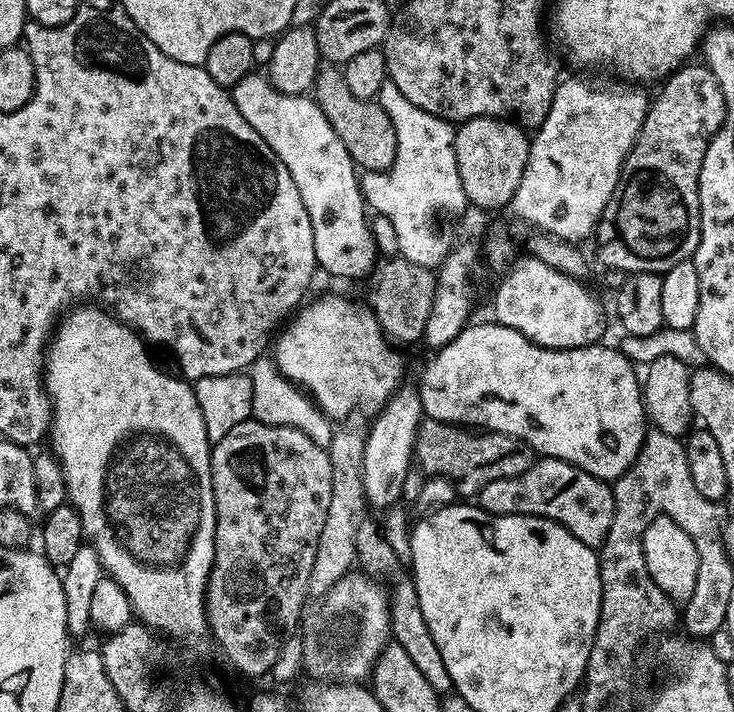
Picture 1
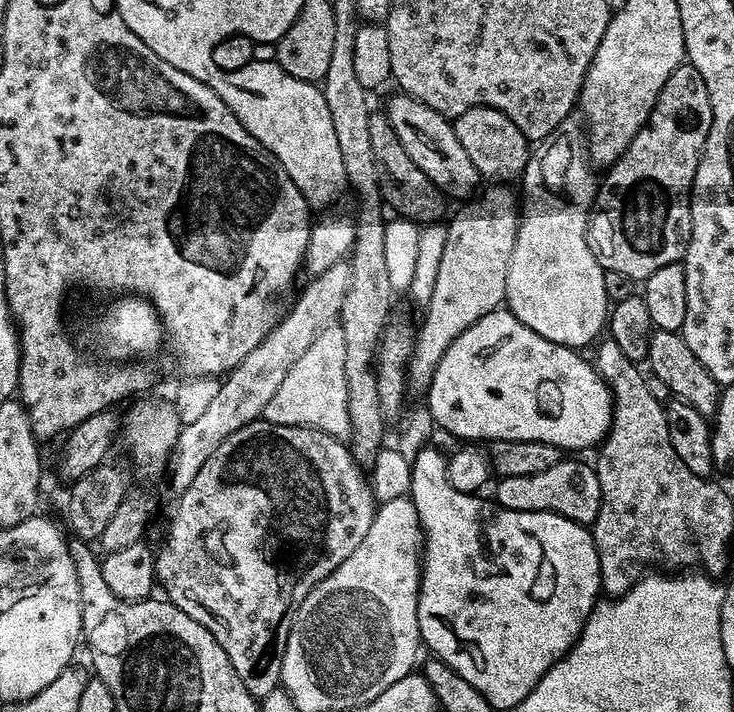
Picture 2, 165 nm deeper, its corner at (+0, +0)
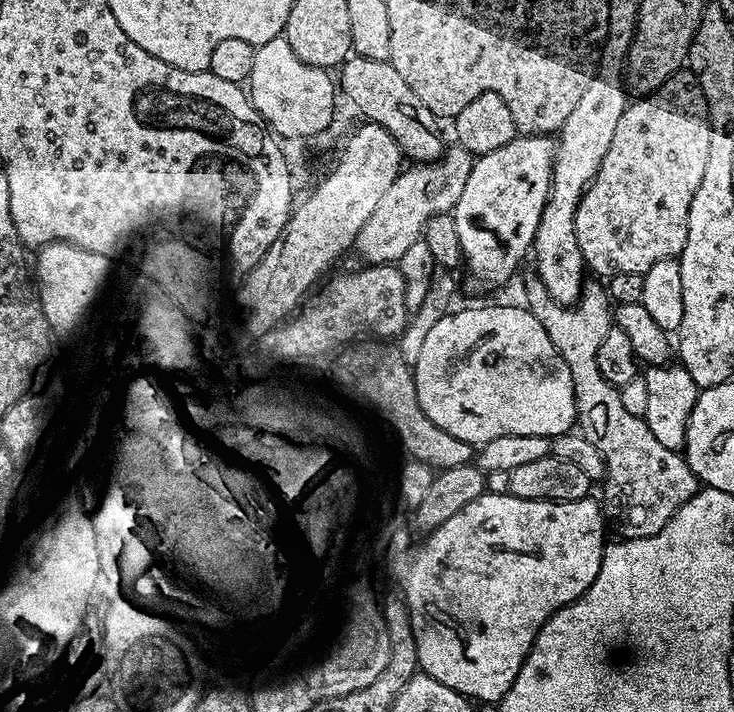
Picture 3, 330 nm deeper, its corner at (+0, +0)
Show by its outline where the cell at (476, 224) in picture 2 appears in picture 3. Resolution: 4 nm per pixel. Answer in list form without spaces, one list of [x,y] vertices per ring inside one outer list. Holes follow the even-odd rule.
[[[516,135],[506,146],[490,150],[490,154],[476,156],[472,161],[470,178],[466,178],[466,187],[462,198],[458,198],[452,212],[454,223],[458,228],[458,241],[463,252],[463,267],[476,280],[484,284],[504,284],[520,268],[524,255],[536,243],[538,222],[542,210],[548,201],[552,185],[552,161],[556,159],[556,140],[551,135],[525,136]]]

